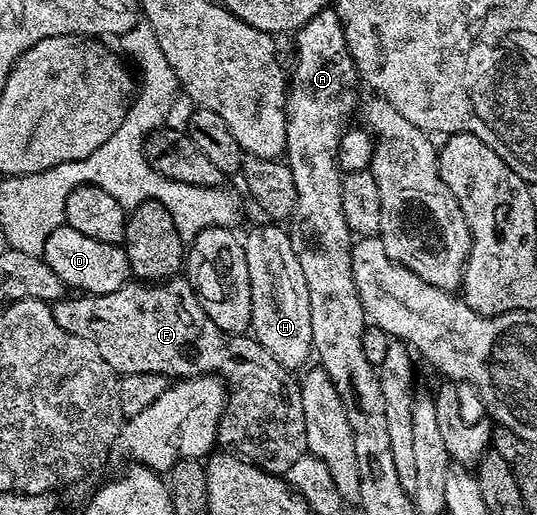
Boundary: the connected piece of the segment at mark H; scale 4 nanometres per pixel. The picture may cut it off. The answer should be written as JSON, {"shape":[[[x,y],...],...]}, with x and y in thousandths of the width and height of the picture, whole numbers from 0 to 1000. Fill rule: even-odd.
{"shape":[[[495,435],[480,439],[466,456],[456,456],[454,476],[462,505],[462,544],[469,551],[469,621],[466,641],[480,666],[534,718],[553,720],[553,711],[568,713],[570,701],[581,695],[585,662],[581,660],[581,598],[574,583],[574,551],[566,551],[566,528],[559,520],[555,485],[547,470],[523,447],[523,437]]]}

